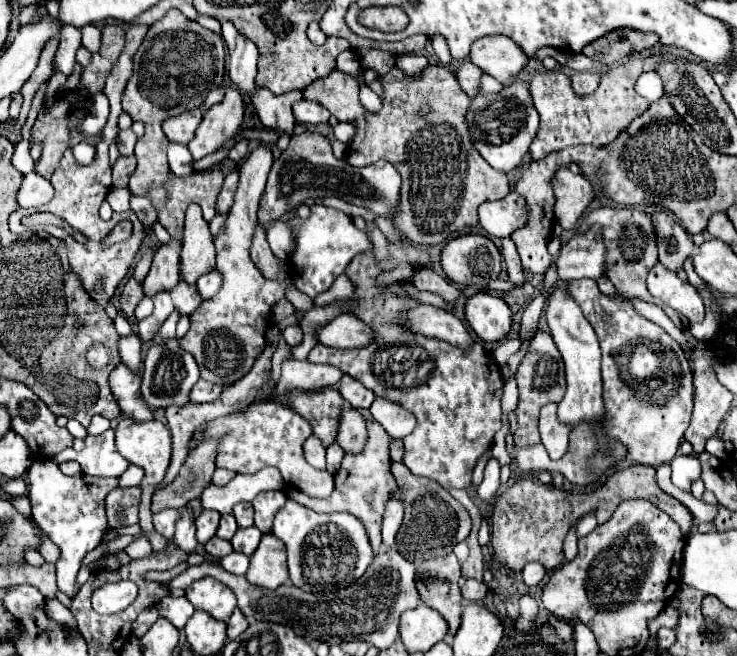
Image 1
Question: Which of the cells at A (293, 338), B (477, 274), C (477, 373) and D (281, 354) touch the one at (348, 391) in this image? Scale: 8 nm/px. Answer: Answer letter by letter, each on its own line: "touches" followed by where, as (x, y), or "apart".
A: apart
B: apart
C: touches (361, 383)
D: apart

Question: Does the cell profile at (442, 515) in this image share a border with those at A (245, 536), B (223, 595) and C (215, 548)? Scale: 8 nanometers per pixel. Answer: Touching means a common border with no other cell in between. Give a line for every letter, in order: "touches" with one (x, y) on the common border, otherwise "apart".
A: apart
B: apart
C: apart

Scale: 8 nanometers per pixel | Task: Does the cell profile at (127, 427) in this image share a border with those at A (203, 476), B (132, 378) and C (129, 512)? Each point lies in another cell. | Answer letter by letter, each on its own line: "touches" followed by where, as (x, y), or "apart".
A: touches (151, 503)
B: touches (137, 420)
C: touches (139, 503)

